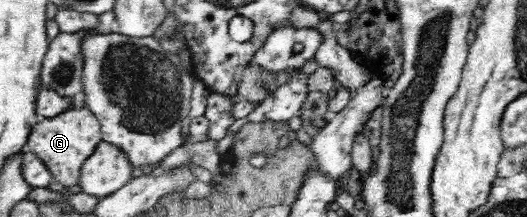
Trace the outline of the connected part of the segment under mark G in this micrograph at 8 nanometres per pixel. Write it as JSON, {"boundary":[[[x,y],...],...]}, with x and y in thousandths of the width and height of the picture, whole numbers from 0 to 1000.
{"boundary":[[[133,470],[123,512],[110,516],[101,539],[76,544],[59,590],[49,650],[49,696],[70,710],[74,733],[93,774],[104,834],[131,871],[142,857],[154,751],[180,696],[184,664],[194,645],[190,558],[159,475],[156,493],[139,488]]]}

